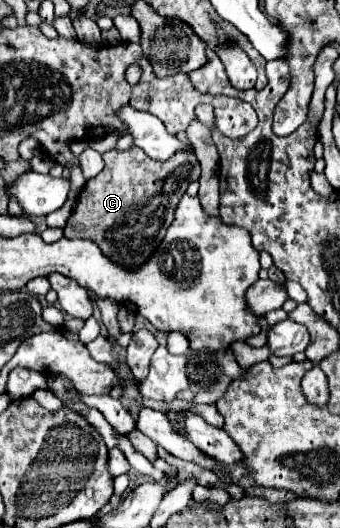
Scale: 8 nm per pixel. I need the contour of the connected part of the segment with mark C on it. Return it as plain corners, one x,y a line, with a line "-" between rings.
133,146
129,150
111,150
107,154
103,154
105,160
105,168
91,178
83,192
77,198
77,206
75,212
71,214
63,236
65,238
95,238
95,244
101,248
101,252
113,260
115,264
127,268
127,270
137,270
139,266
143,266
145,262
149,262
149,258
153,256
153,252
159,248
169,224
173,222
173,212
177,208
177,202
181,200
181,196
185,194
189,182
199,178
199,164
195,154
187,154
187,152
177,152
177,156
171,156
165,162
157,162
151,160
141,148

